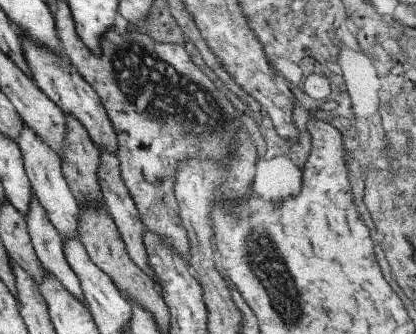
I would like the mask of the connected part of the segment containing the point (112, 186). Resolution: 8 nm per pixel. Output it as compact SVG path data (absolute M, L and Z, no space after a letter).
M103 150L99 151L99 158L101 158L101 162L96 174L107 212L118 227L129 257L147 276L152 277L156 283L156 273L153 273L153 270L148 264L148 253L144 246L144 231L147 227L142 222L141 214L136 208L128 187L124 184L123 178L120 176L120 160L115 154Z

